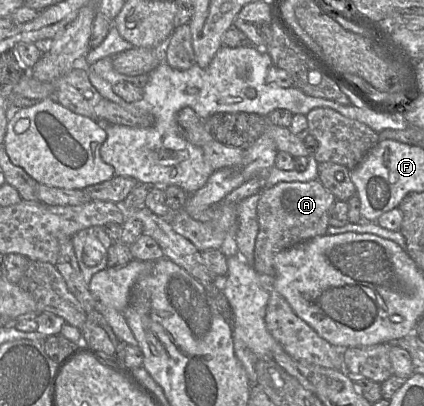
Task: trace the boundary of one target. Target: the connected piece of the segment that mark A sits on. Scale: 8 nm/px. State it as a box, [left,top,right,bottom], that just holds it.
[252,180,336,277]

